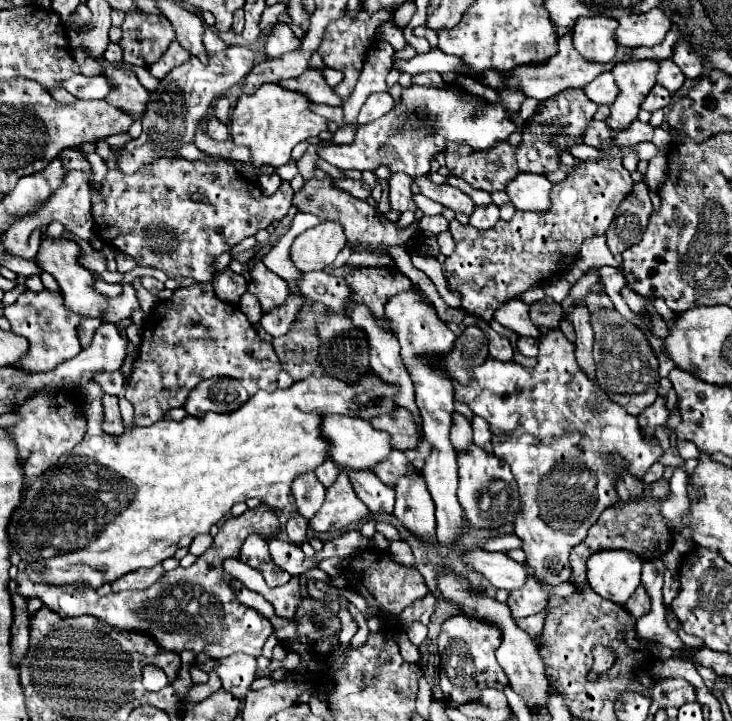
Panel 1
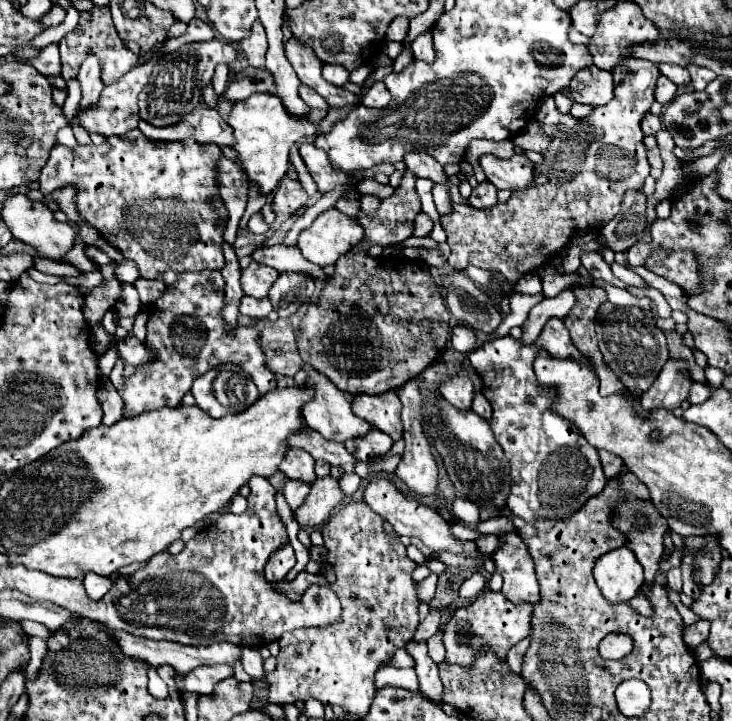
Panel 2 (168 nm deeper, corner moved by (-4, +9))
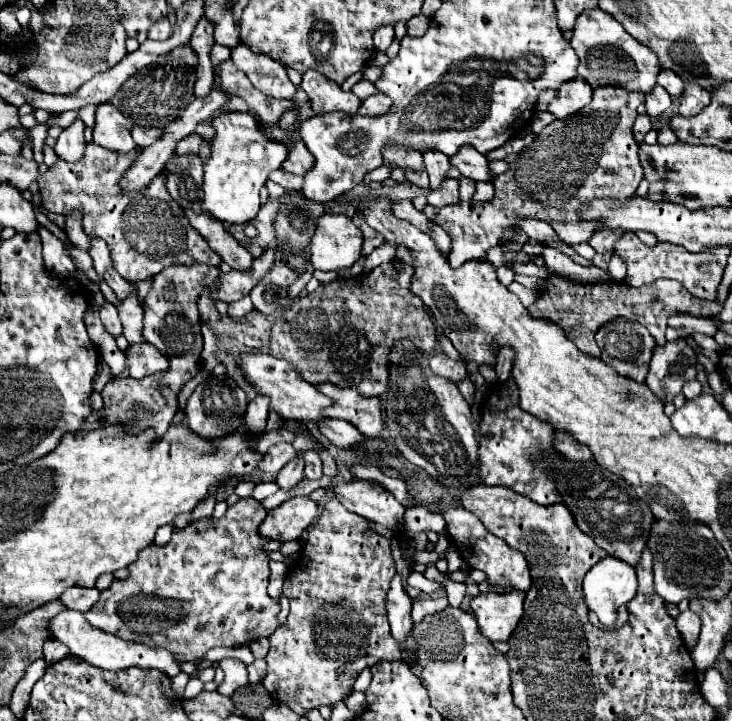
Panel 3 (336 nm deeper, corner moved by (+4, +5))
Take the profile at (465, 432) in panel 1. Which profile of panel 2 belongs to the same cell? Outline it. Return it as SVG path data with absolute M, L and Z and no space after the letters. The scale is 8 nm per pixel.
M453 376L449 378L449 382L445 382L445 386L441 386L441 396L449 400L453 406L457 406L459 410L467 410L471 408L473 382L461 376Z

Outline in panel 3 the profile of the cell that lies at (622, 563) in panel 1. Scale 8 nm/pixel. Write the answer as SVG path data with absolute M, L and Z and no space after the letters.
M607 556L597 562L583 580L585 604L599 616L606 628L614 628L617 608L627 604L637 592L635 568L619 558Z

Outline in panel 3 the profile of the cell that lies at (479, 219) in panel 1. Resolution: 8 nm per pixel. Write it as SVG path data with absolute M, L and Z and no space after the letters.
M461 178L459 192L461 192L461 202L471 202L473 194L475 194L475 182L469 178Z

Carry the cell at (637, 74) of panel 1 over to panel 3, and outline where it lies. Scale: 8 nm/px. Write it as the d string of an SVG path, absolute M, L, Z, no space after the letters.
M597 86L593 102L575 116L555 120L543 128L535 140L523 148L509 164L509 170L497 176L495 196L485 204L455 204L437 208L427 204L423 214L439 224L451 238L447 262L459 268L469 260L485 260L487 250L501 246L503 234L515 228L527 216L543 222L577 222L579 208L597 198L629 198L635 194L643 166L639 162L639 144L633 138L637 106L645 102L643 92L629 92L621 86Z

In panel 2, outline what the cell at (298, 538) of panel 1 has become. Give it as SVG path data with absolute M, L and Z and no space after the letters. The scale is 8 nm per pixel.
M287 480L285 486L283 486L283 496L285 496L285 500L289 502L291 508L301 506L301 502L305 500L307 494L309 494L309 486L305 486L305 482L293 482L293 480Z

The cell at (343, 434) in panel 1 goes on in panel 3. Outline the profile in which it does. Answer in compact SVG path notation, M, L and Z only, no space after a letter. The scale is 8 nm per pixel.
M245 354L245 356L241 356L239 364L241 364L245 378L257 388L257 392L271 398L271 410L279 412L287 420L319 424L325 418L323 412L329 406L333 406L333 400L327 398L325 394L321 394L313 384L303 380L301 372L291 362L273 358L271 354Z

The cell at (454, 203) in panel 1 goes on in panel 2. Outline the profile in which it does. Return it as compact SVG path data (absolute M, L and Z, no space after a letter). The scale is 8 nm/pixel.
M409 152L409 154L405 154L403 160L405 160L407 168L413 170L413 174L417 178L429 178L429 180L433 180L437 184L447 182L447 176L445 176L441 164L429 154L425 154L425 152Z

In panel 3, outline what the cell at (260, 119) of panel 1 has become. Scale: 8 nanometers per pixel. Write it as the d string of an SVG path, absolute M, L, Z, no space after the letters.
M221 112L211 124L215 126L217 136L213 140L211 158L205 164L203 210L229 224L247 224L261 208L259 190L265 186L269 174L287 158L287 146L271 140L251 112Z

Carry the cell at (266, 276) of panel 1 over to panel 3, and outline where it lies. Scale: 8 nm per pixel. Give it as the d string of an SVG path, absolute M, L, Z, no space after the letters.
M231 270L233 274L221 274L219 276L219 290L213 292L215 300L223 300L223 302L233 302L239 300L243 296L247 296L253 286L257 284L247 272L239 272L239 270Z

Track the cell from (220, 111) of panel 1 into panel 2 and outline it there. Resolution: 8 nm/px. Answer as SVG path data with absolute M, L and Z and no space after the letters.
M217 66L211 82L213 82L213 88L215 88L215 92L217 92L219 96L225 92L227 80L229 80L229 66Z

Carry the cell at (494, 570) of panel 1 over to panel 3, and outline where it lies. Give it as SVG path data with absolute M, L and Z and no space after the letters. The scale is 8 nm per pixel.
M351 480L335 486L337 500L355 512L391 532L399 532L405 526L405 506L395 496L373 480Z

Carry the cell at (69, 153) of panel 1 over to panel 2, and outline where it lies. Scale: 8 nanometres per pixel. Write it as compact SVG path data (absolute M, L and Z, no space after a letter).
M133 130L125 136L111 136L107 138L101 146L95 146L95 144L89 144L89 146L75 146L75 148L67 148L67 146L53 146L51 150L51 156L45 164L45 168L41 170L41 192L43 194L49 194L53 190L59 190L61 186L73 186L77 190L77 210L81 214L83 220L87 220L113 248L119 248L119 252L133 260L139 268L139 274L141 278L147 278L147 280L153 280L155 278L155 270L221 270L225 266L225 258L223 258L223 248L221 248L221 242L223 242L223 226L217 226L217 214L215 210L211 208L211 200L213 196L219 192L219 180L217 180L217 170L215 170L215 162L221 158L221 150L213 144L203 144L203 142L197 142L193 138L185 138L185 140L175 140L175 142L155 142L155 140L149 140L147 136L143 136L139 130Z

